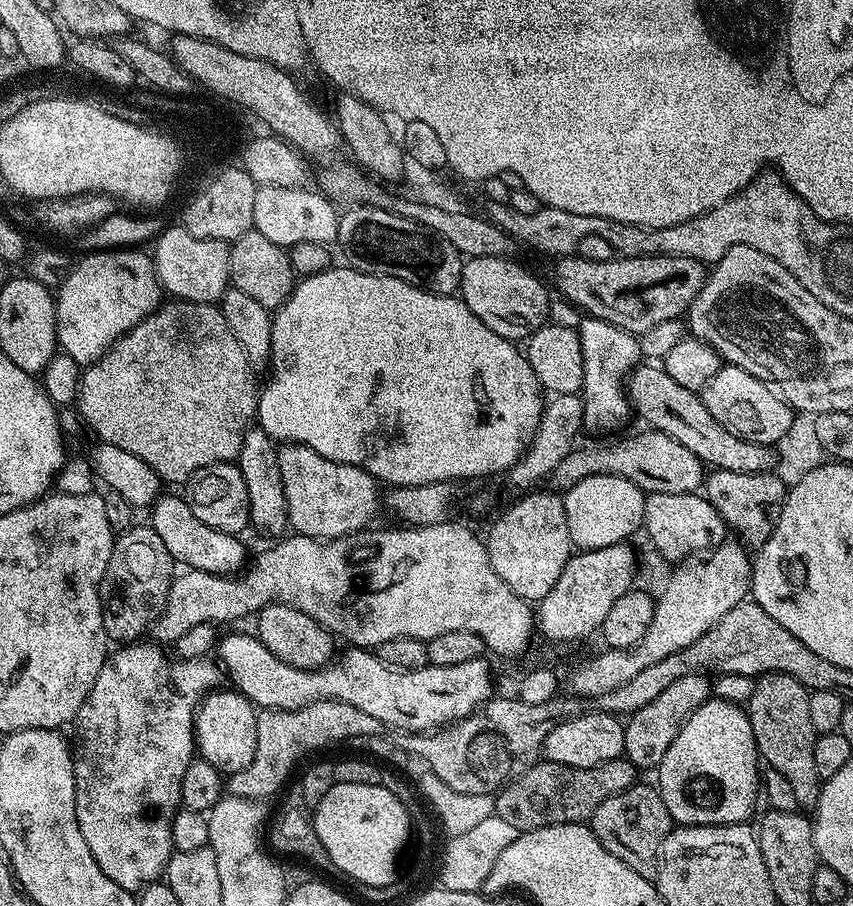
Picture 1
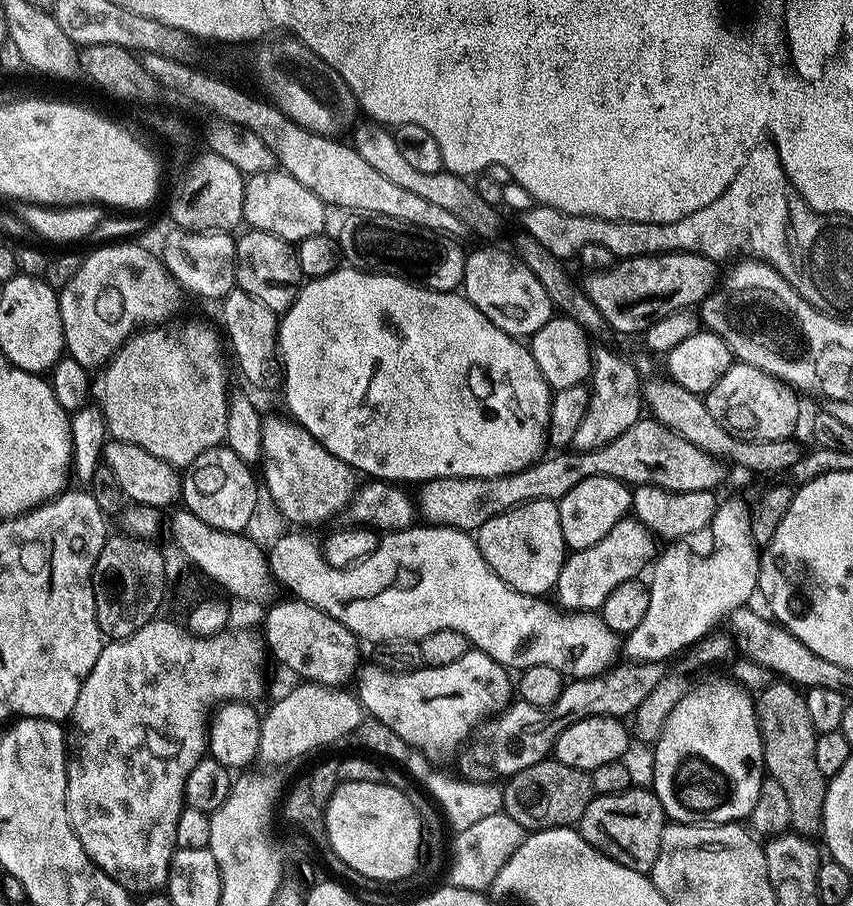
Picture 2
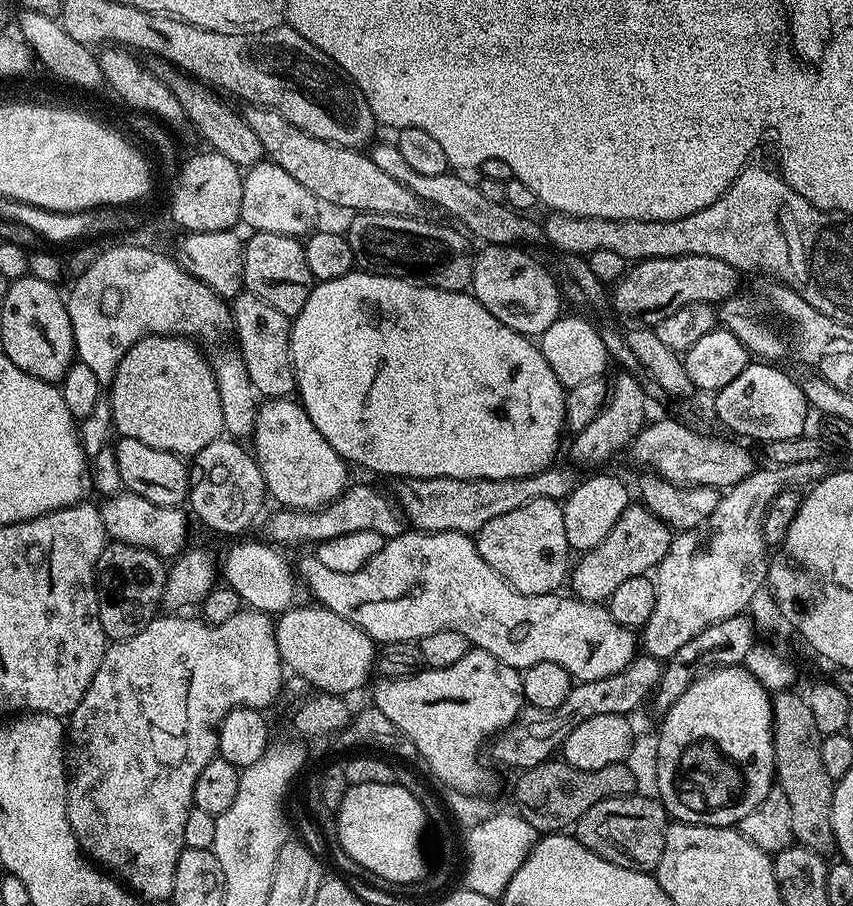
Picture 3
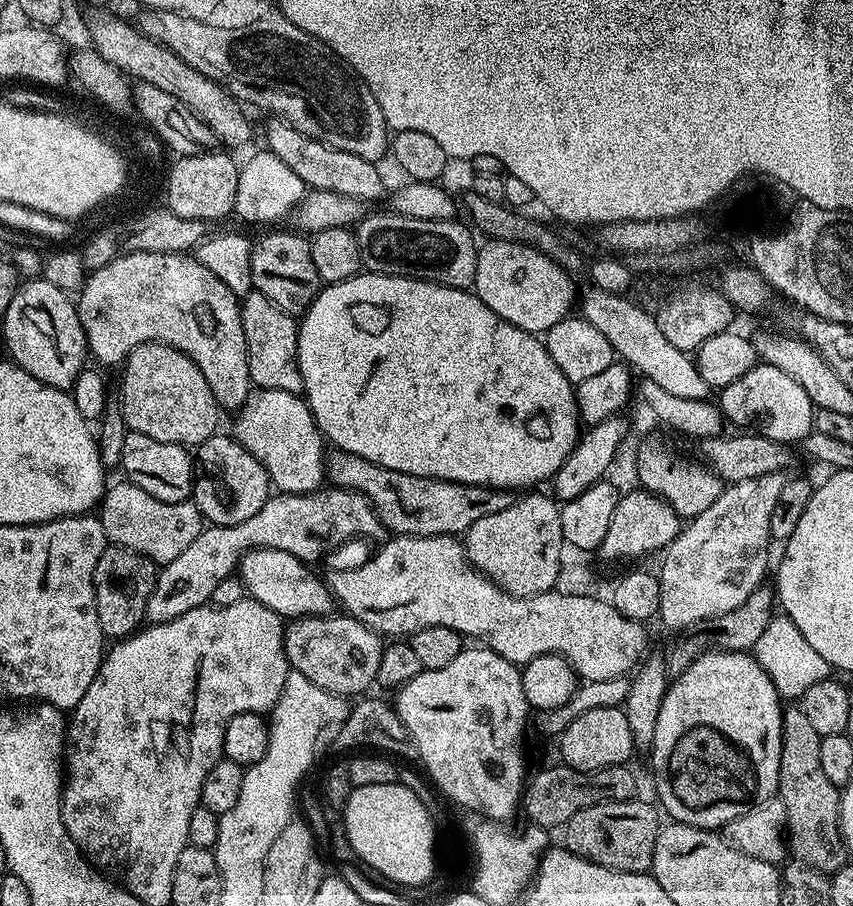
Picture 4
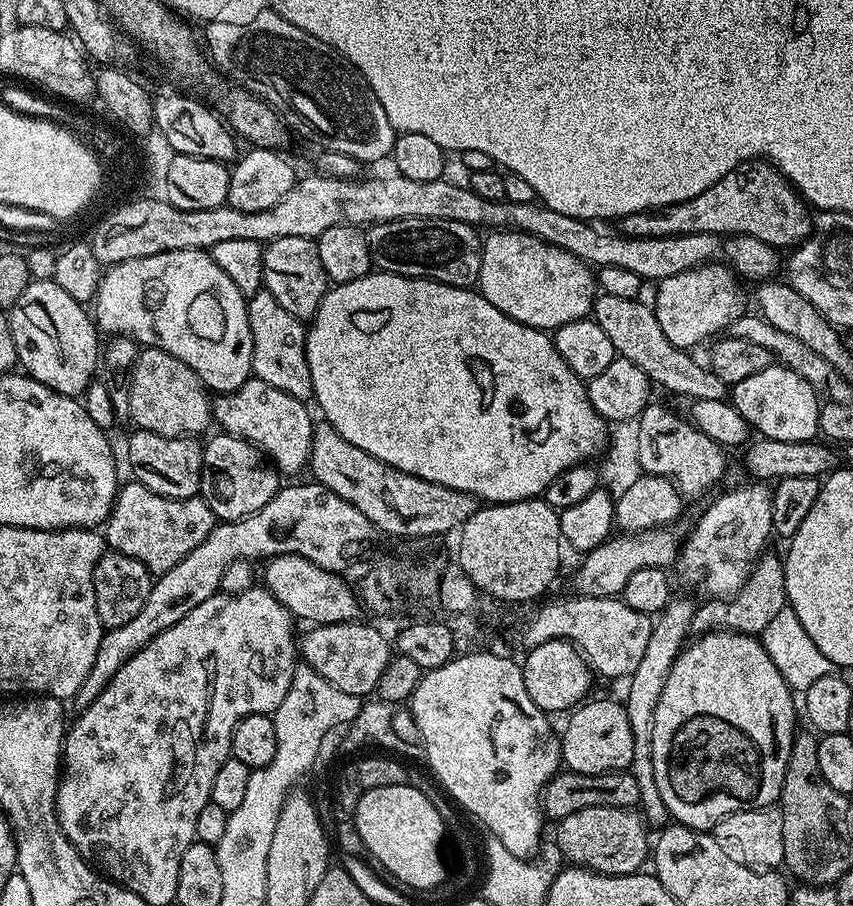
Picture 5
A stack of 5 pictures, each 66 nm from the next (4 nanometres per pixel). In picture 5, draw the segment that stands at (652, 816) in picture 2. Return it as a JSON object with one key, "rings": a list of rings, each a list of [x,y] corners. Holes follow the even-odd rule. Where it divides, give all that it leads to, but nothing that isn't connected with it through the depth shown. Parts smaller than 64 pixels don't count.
{"rings":[[[590,806],[586,810],[574,810],[574,814],[566,814],[555,828],[554,837],[569,865],[589,868],[591,872],[601,872],[604,876],[639,873],[644,860],[646,864],[650,856],[649,825],[639,811],[630,808]]]}

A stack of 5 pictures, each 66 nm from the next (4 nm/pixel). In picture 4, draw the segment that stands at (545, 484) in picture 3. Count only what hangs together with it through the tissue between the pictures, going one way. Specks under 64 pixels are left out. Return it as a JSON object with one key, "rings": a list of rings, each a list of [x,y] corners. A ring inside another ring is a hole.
{"rings":[[[332,450],[326,456],[326,480],[337,488],[349,488],[361,492],[372,503],[372,509],[388,528],[389,533],[397,536],[454,536],[467,533],[474,522],[487,518],[490,514],[498,514],[498,510],[506,510],[514,499],[507,488],[487,488],[477,484],[463,484],[453,480],[435,480],[429,476],[411,476],[398,470],[386,470],[386,466],[378,466],[374,462],[366,462],[366,458],[358,458],[358,454],[350,454]]]}

